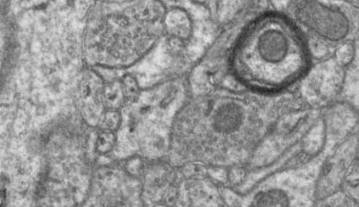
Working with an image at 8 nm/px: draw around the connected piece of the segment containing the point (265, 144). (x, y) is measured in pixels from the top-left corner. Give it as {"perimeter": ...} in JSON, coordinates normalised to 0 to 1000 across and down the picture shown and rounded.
{"perimeter":[[[855,512],[788,551],[713,705],[685,807],[716,816],[766,783],[808,705],[841,676],[883,575],[900,565],[900,531]]]}

